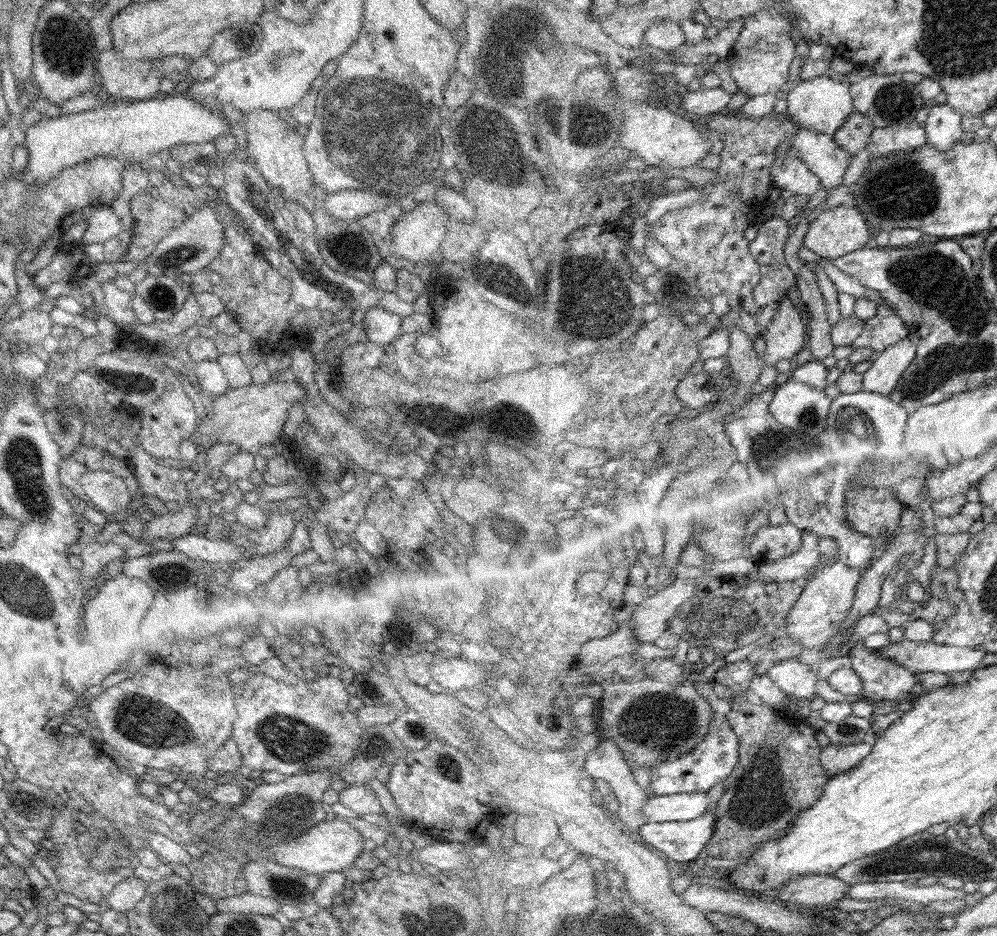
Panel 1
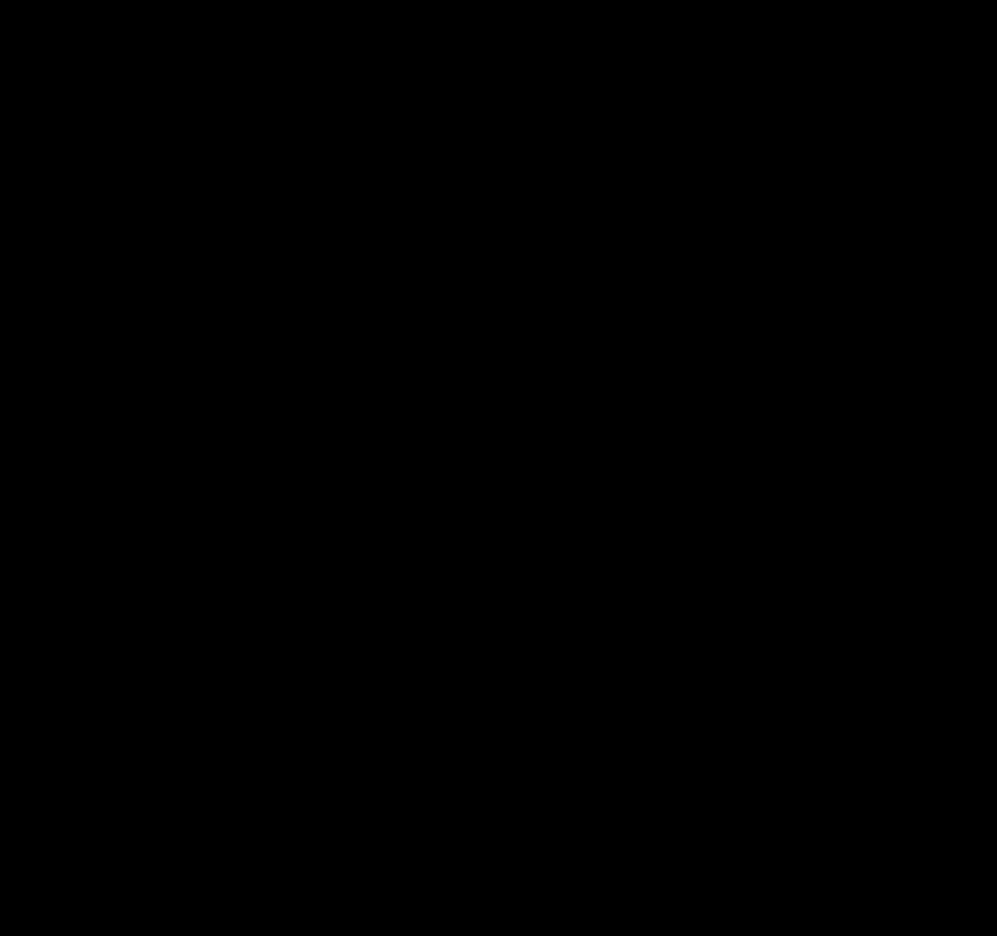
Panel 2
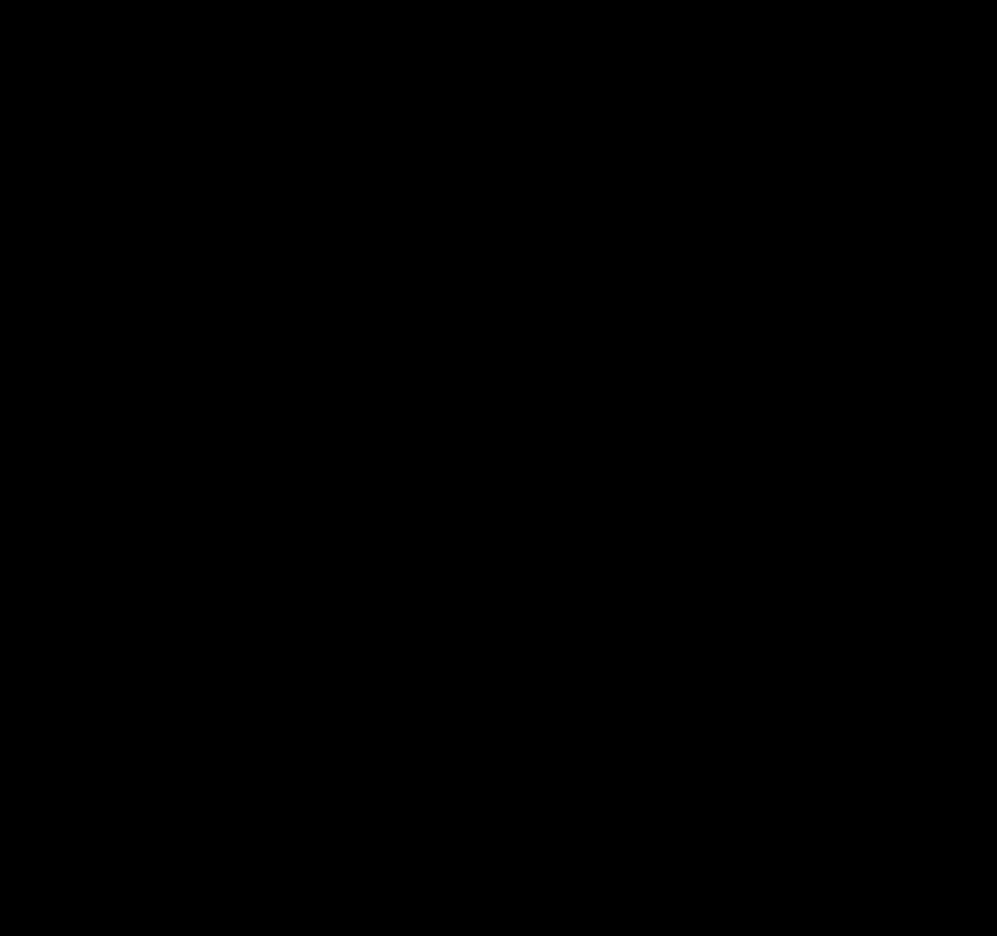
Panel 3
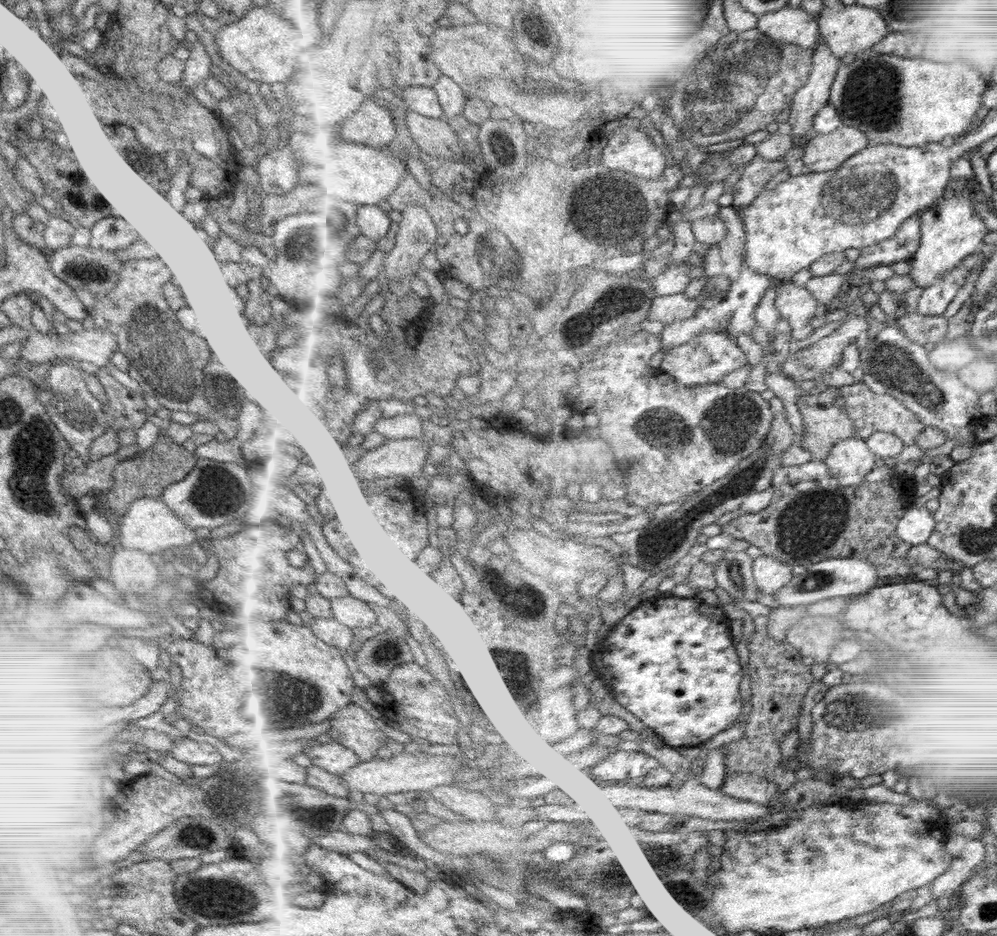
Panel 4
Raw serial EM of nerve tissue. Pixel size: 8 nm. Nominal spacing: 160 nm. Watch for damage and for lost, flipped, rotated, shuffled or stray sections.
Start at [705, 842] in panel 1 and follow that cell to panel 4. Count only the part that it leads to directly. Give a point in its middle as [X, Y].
[620, 767]

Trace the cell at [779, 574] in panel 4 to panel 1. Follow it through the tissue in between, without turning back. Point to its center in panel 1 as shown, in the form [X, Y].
[799, 681]

